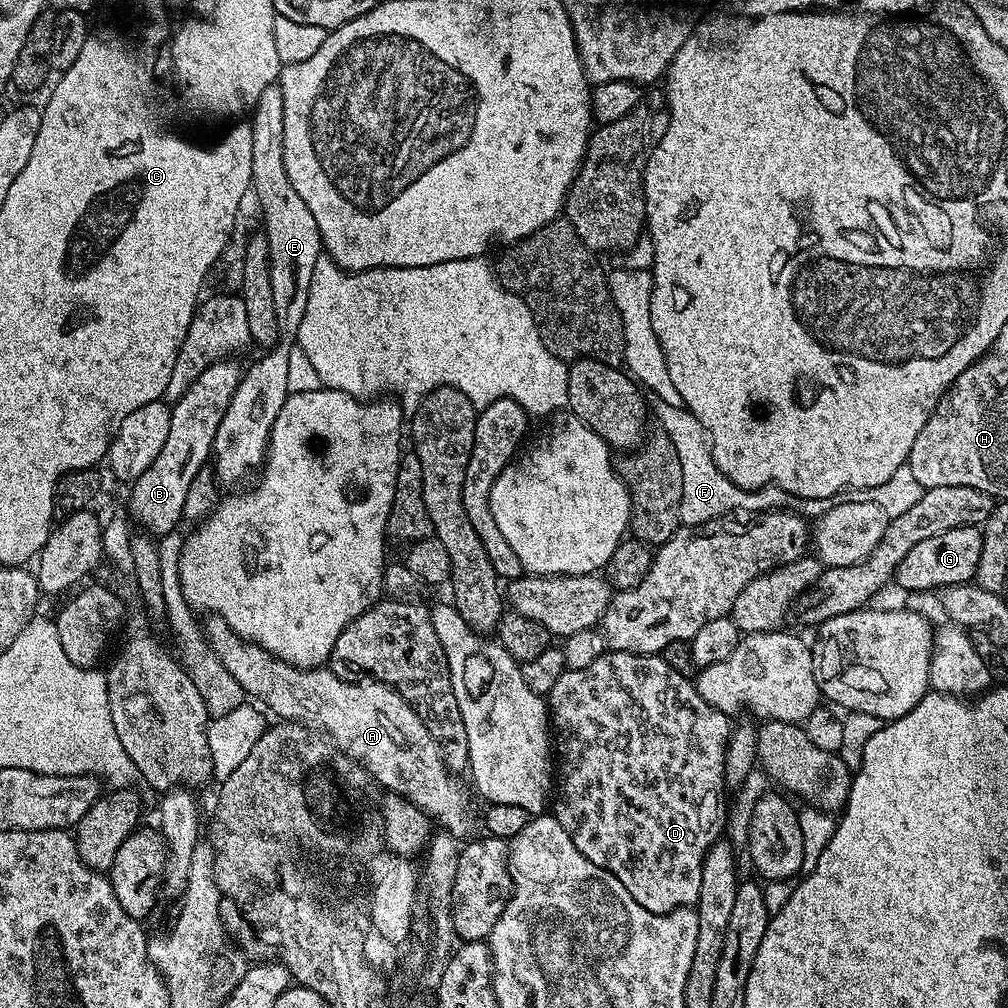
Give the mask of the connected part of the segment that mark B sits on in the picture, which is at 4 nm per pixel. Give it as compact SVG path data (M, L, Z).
M235 359L218 360L215 364L202 370L198 378L185 390L180 398L171 405L170 412L170 434L167 435L166 442L162 445L162 450L151 462L150 466L137 480L131 481L132 493L127 493L127 509L131 519L141 524L145 533L159 538L168 532L177 531L184 520L183 503L186 502L186 490L190 487L198 470L209 463L213 455L213 444L218 431L219 423L222 422L223 415L226 414L227 406L237 390L242 375L241 365L235 364Z

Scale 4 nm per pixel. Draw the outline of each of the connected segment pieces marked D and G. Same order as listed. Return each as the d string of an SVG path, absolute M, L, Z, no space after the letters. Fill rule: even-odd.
M605 651L604 655L594 658L590 666L582 670L573 668L565 670L554 682L551 692L546 696L547 709L550 713L550 728L554 733L554 764L558 769L558 783L555 785L554 815L558 822L570 834L574 846L582 850L594 866L612 872L630 890L634 902L638 906L646 906L654 914L666 914L676 908L695 905L698 890L702 886L702 862L710 850L710 846L721 839L722 821L726 816L726 796L724 800L724 763L726 762L726 746L730 735L730 717L722 710L714 710L702 694L698 694L695 683L689 677L678 674L674 666L665 662L663 655L643 656L633 652Z
M962 526L946 530L946 534L937 534L935 538L926 538L912 547L898 562L894 577L895 587L905 588L908 592L928 592L931 588L943 590L954 584L967 584L975 581L978 570L978 558L982 554L982 531L979 527Z

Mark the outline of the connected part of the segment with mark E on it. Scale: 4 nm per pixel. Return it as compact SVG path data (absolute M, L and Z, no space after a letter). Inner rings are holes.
M271 84L259 95L252 109L251 122L251 182L253 197L258 198L264 220L262 234L267 238L270 258L270 286L273 287L274 315L277 317L278 338L284 344L297 345L297 334L306 314L311 275L323 253L321 232L306 202L294 190L285 168L282 150L283 101L280 86Z

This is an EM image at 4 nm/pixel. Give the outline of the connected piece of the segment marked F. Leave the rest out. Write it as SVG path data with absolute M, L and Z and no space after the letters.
M656 400L654 404L654 420L655 423L656 420L660 423L660 425L658 425L659 431L664 432L666 438L670 438L670 442L674 442L674 450L678 450L678 462L682 462L681 525L705 524L714 518L729 514L751 514L753 512L771 512L773 510L797 512L798 515L815 522L834 505L833 498L798 498L794 494L782 490L782 486L778 486L777 484L767 484L761 488L749 490L740 488L734 482L730 482L730 478L726 478L726 474L722 474L722 470L718 470L718 466L714 462L714 458L712 457L712 445L708 438L708 432L702 426L702 422L698 422L698 418L694 418L694 414L683 406L675 408L662 400Z

